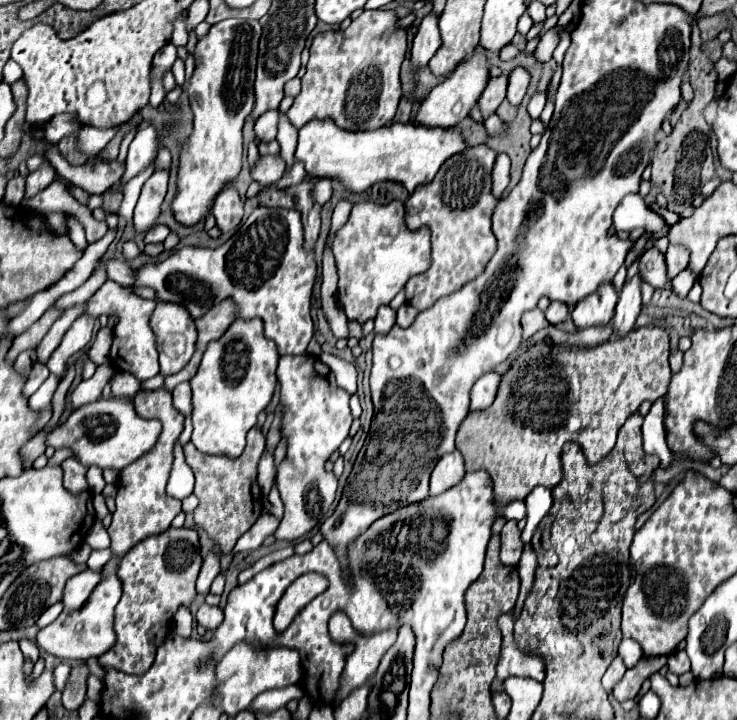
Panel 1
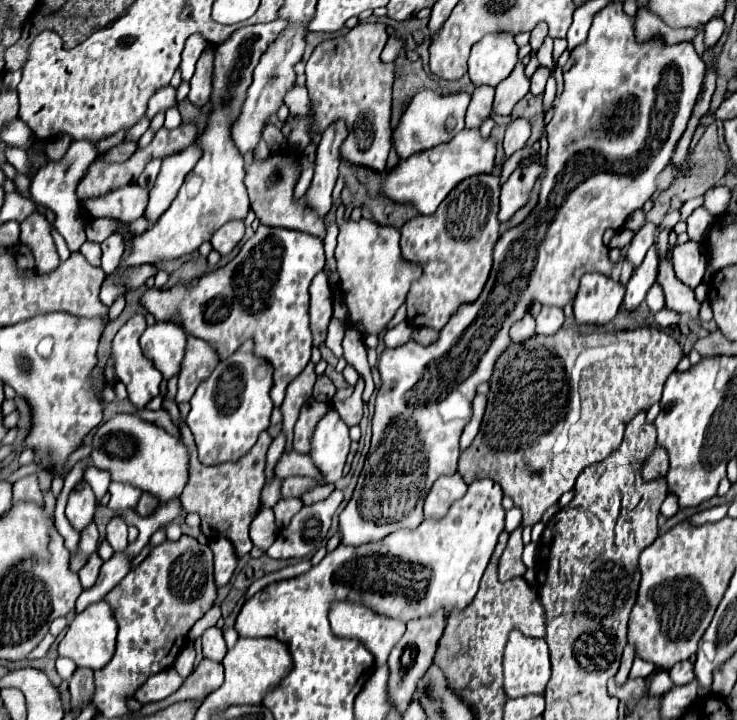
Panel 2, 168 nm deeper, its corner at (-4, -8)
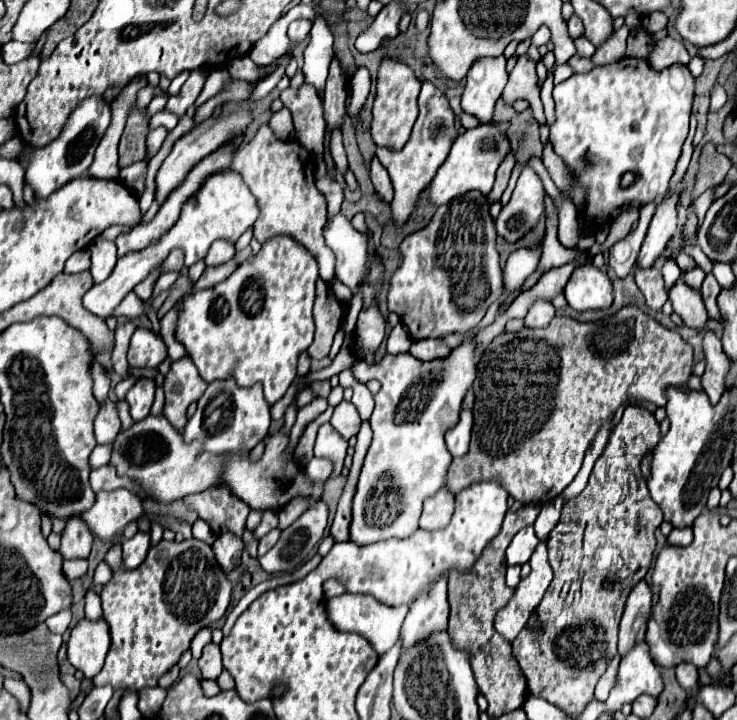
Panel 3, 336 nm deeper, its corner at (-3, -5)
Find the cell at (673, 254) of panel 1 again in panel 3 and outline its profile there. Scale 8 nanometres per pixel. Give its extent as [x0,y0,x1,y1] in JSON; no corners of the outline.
[681,265,705,289]

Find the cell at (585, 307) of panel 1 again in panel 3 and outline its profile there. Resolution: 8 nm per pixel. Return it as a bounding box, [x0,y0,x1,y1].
[565,265,613,311]

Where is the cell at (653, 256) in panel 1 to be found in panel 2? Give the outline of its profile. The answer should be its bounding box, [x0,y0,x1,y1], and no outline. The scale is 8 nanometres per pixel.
[658,228,700,320]

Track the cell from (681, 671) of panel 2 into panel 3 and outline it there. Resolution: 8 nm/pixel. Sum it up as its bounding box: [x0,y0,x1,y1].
[675,663,697,689]

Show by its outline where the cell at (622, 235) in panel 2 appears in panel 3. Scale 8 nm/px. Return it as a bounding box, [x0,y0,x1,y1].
[500,194,593,313]

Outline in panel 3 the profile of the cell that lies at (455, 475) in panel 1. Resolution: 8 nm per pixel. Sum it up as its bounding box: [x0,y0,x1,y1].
[419,487,455,531]

